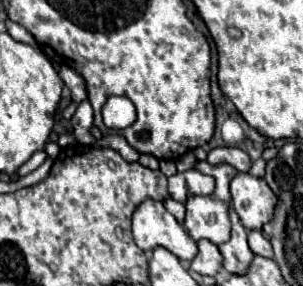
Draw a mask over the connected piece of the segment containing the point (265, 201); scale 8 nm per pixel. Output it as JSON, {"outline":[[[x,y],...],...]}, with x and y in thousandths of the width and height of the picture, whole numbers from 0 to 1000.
{"outline":[[[809,601],[762,636],[762,713],[815,804],[861,804],[901,762],[914,678],[868,622]]]}

